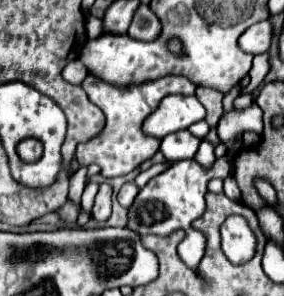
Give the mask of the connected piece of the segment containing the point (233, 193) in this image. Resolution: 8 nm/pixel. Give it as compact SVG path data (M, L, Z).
M233 176L227 177L223 182L224 193L232 200L241 199L241 191Z

